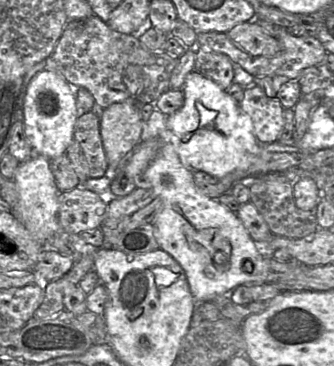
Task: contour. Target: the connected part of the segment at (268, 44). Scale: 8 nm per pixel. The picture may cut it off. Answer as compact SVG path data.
M254 20L237 24L227 32L228 37L241 49L252 56L274 57L281 51L281 44L264 31Z

